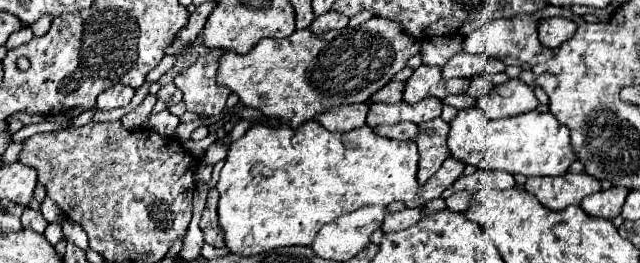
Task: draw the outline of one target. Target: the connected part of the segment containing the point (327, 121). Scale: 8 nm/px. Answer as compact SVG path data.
M349 104L341 108L337 106L337 110L327 110L315 120L331 132L347 132L347 130L363 126L367 112L369 112L369 104Z

